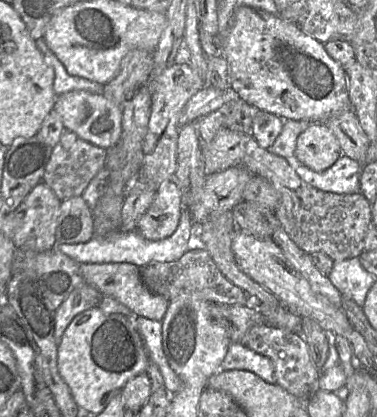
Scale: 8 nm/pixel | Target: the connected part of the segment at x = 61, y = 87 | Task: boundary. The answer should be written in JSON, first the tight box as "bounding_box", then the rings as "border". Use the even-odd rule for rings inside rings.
{"bounding_box":[35,37,103,96],"border":[[[43,37],[35,41],[36,47],[43,54],[45,61],[54,69],[53,90],[57,96],[71,91],[84,90],[94,94],[102,94],[103,86],[95,81],[73,76],[48,48]]]}

